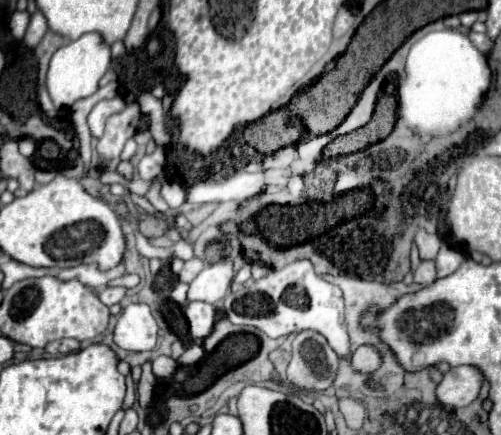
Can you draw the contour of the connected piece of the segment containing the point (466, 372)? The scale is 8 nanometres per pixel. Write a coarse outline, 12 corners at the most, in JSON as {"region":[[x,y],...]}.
{"region":[[472,365],[452,367],[436,389],[440,403],[466,407],[484,375]]}

